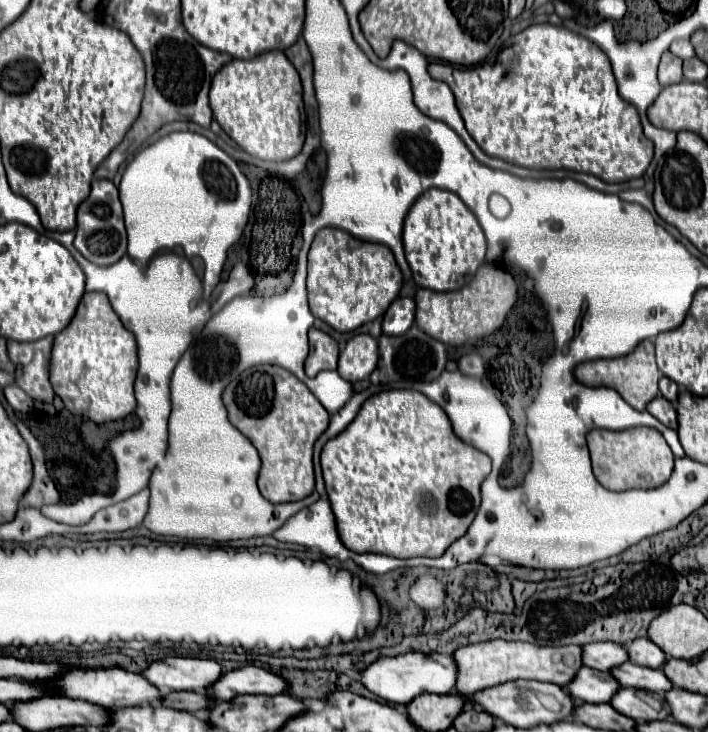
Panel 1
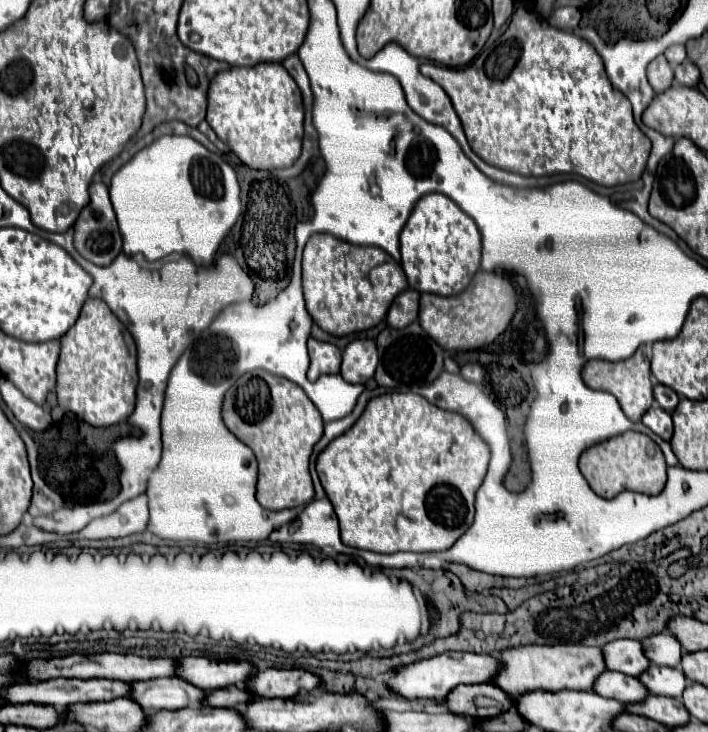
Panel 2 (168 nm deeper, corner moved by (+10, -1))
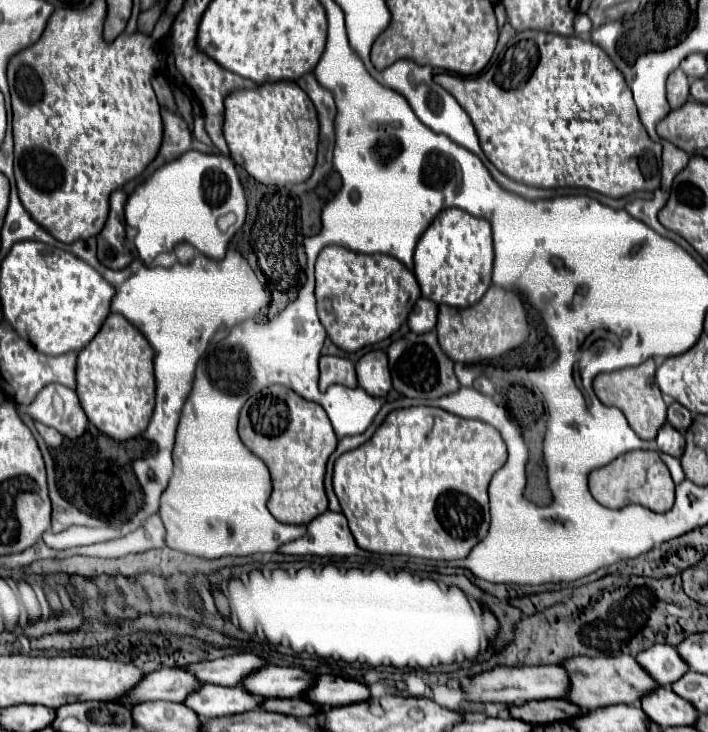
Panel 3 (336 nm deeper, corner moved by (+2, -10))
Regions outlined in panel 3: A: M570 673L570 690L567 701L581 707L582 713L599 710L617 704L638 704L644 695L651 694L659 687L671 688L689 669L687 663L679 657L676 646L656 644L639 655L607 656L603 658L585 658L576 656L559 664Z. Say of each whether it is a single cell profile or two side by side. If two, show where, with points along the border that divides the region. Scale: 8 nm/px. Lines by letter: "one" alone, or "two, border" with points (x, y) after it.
A: two, border (635, 656), (635, 660), (659, 686)

